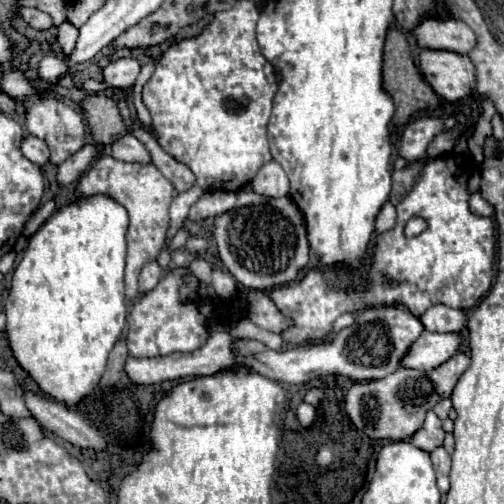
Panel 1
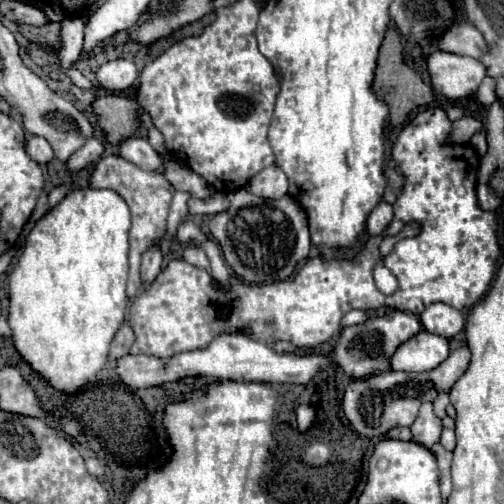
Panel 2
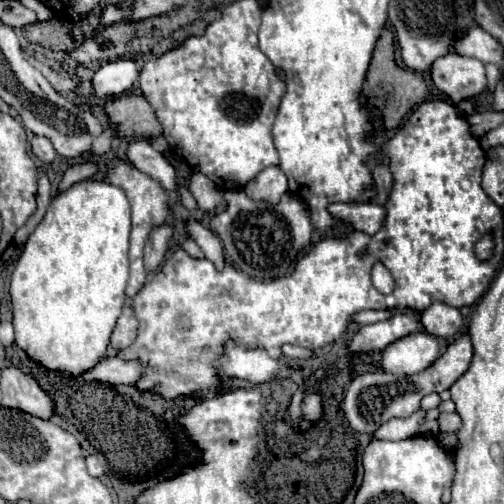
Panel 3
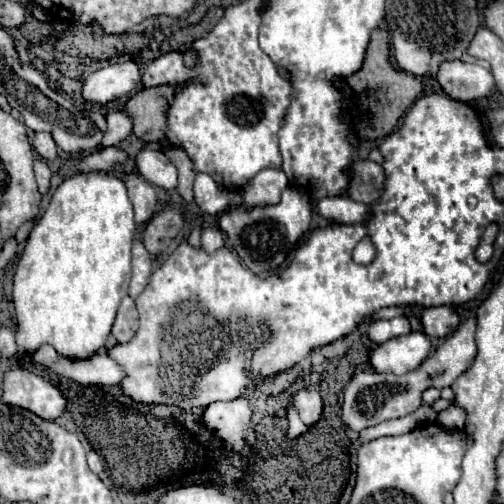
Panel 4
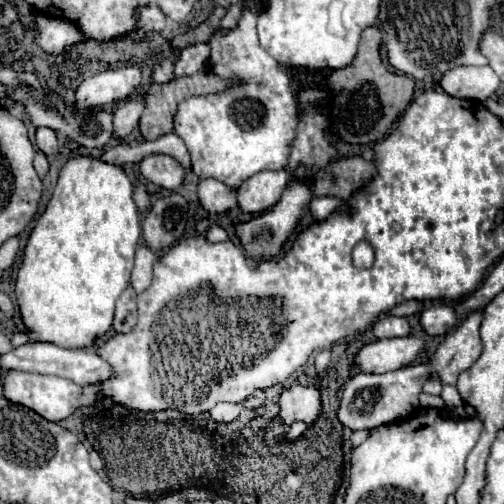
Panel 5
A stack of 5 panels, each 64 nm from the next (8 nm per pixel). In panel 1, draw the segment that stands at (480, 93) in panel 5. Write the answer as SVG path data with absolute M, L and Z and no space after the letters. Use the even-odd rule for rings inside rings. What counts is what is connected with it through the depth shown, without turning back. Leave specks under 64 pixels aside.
M422 50L420 68L436 94L460 100L476 86L476 68L468 56L444 50Z

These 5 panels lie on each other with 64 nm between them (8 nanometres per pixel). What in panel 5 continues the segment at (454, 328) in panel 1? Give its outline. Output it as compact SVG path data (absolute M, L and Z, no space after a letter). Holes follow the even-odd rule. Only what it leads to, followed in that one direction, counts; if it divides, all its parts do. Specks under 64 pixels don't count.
M434 304L420 314L420 324L422 324L424 332L430 336L448 334L456 326L456 322L458 322L458 318L456 318L454 308L446 306L446 304Z

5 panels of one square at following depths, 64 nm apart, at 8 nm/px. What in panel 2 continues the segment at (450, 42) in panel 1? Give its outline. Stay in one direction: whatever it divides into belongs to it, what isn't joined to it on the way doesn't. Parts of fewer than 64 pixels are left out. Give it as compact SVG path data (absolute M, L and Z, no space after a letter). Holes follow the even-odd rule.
M468 22L454 24L440 40L436 40L436 46L444 52L454 52L460 56L472 56L476 60L488 52L488 44L486 44L482 32L478 32Z

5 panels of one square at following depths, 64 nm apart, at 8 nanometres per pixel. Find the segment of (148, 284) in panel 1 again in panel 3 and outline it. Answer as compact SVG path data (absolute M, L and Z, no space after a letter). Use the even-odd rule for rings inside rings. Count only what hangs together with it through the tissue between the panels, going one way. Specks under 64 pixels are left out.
M168 222L152 228L152 232L148 234L148 240L144 246L144 262L146 262L148 272L152 272L164 260L172 234L174 234L174 226Z

